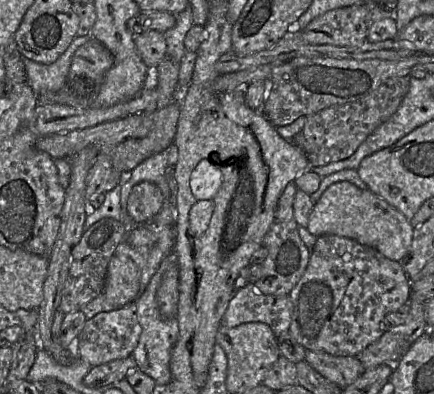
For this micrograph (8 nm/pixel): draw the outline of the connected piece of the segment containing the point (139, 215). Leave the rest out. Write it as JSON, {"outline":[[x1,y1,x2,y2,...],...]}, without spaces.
{"outline":[[144,181,132,188,127,201,127,213,135,224,152,221,161,211,164,197,160,188,153,182]]}

